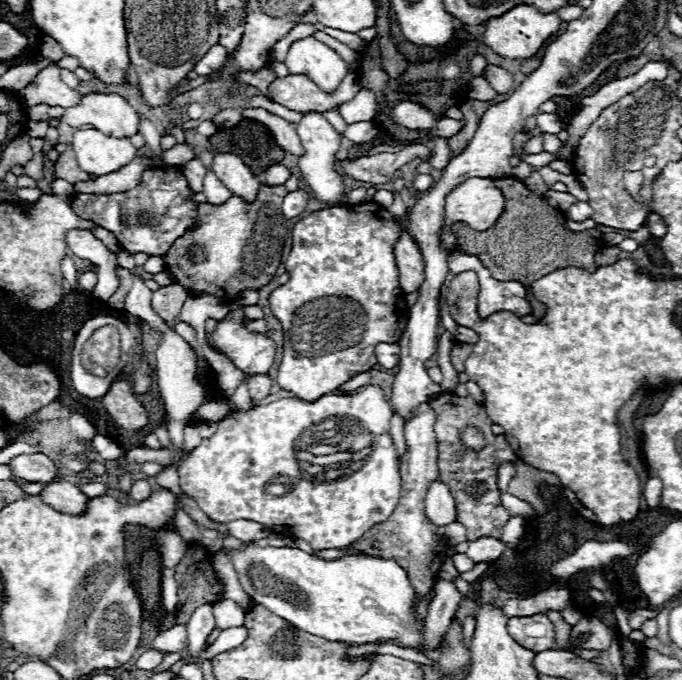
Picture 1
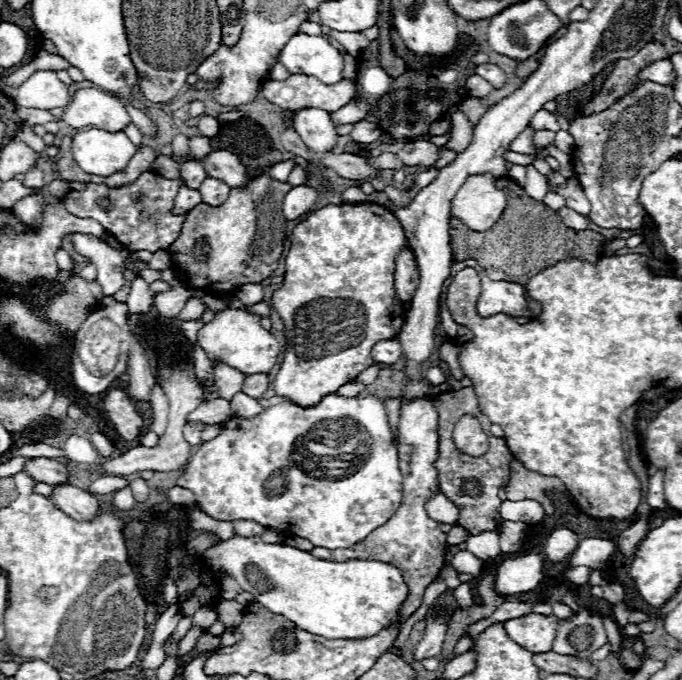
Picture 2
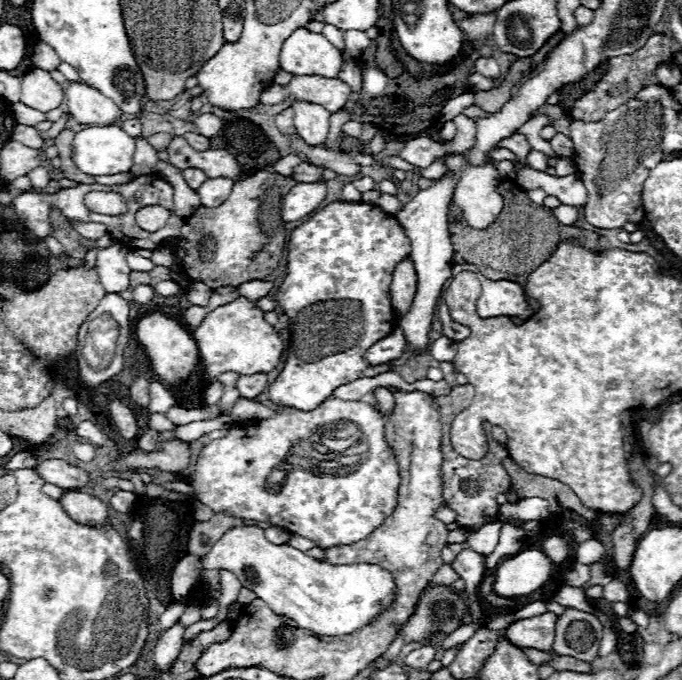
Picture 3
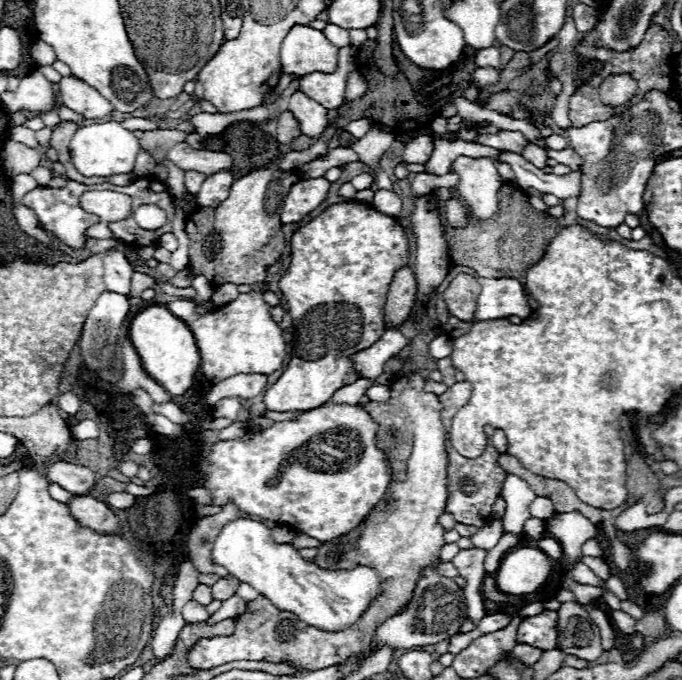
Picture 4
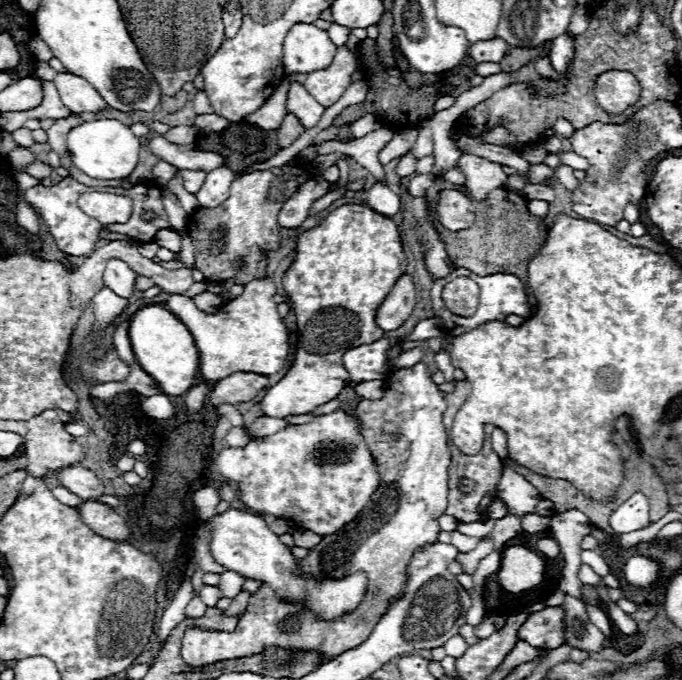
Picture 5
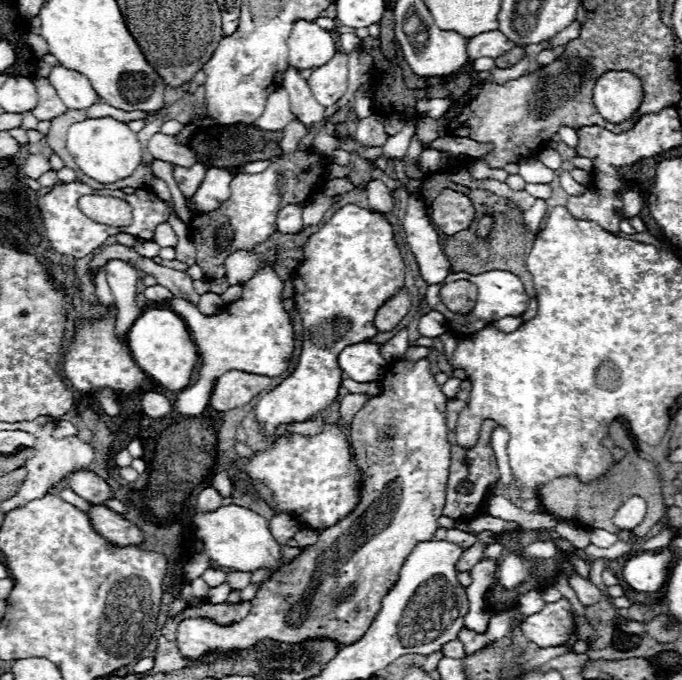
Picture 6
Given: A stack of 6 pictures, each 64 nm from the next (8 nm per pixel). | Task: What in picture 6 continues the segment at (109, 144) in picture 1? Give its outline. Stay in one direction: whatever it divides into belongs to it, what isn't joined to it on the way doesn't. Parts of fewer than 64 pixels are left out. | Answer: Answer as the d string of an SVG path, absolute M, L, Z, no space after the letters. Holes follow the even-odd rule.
M86 118L82 122L72 124L68 130L66 146L76 166L86 176L102 184L112 184L128 178L140 166L140 158L142 158L142 146L136 134L124 122L118 122L114 118Z

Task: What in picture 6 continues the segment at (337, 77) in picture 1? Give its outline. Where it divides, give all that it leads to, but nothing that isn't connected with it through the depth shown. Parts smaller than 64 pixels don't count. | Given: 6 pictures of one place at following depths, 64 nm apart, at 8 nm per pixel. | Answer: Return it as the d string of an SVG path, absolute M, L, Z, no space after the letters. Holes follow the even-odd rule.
M296 20L288 38L288 64L304 70L326 64L336 54L332 36L316 22Z

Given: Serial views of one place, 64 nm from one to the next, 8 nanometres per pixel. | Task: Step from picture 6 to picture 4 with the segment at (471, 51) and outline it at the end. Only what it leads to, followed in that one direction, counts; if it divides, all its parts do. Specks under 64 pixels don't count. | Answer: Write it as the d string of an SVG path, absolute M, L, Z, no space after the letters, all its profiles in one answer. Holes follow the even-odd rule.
M490 46L490 48L480 48L476 50L476 66L500 66L500 48Z

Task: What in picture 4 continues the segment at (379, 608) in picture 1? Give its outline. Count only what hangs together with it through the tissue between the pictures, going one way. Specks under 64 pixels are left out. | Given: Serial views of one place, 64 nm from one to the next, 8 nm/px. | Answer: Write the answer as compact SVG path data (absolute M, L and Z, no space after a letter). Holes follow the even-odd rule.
M236 518L228 522L216 536L212 560L224 566L232 576L252 584L272 604L294 612L310 626L324 630L340 630L360 618L370 600L378 594L378 576L366 566L354 570L322 570L300 558L292 544L278 544L270 536L270 528L252 518Z

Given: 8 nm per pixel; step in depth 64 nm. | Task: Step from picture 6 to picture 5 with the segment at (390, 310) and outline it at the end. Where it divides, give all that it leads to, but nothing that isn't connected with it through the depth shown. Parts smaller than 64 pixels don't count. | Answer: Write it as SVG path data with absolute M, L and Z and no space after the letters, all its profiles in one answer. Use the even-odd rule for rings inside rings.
M404 274L392 288L392 292L386 296L382 306L376 312L376 324L382 330L396 330L402 326L402 322L412 314L416 302L416 290L414 282L408 274Z

